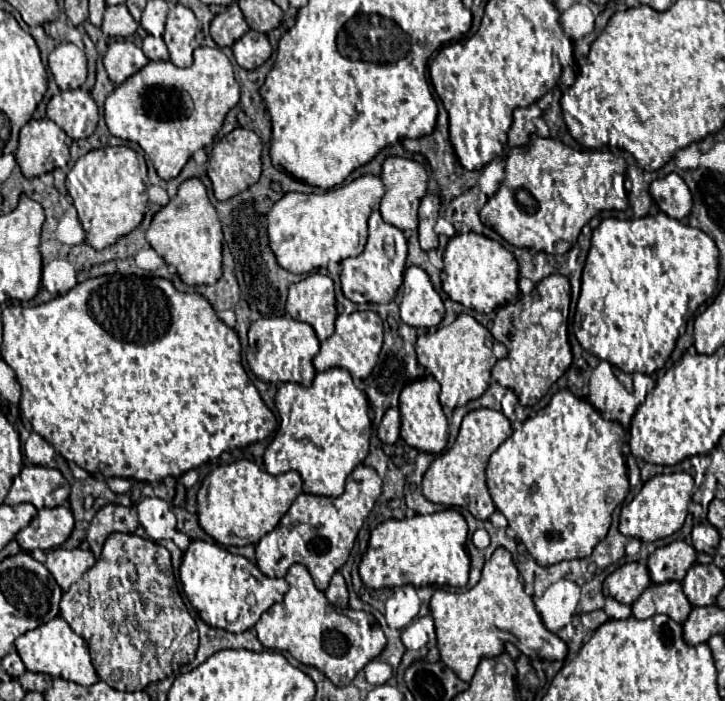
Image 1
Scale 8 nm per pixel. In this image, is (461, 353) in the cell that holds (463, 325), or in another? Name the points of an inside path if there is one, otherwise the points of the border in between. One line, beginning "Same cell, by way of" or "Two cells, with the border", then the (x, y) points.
Same cell, by way of (455, 339)

